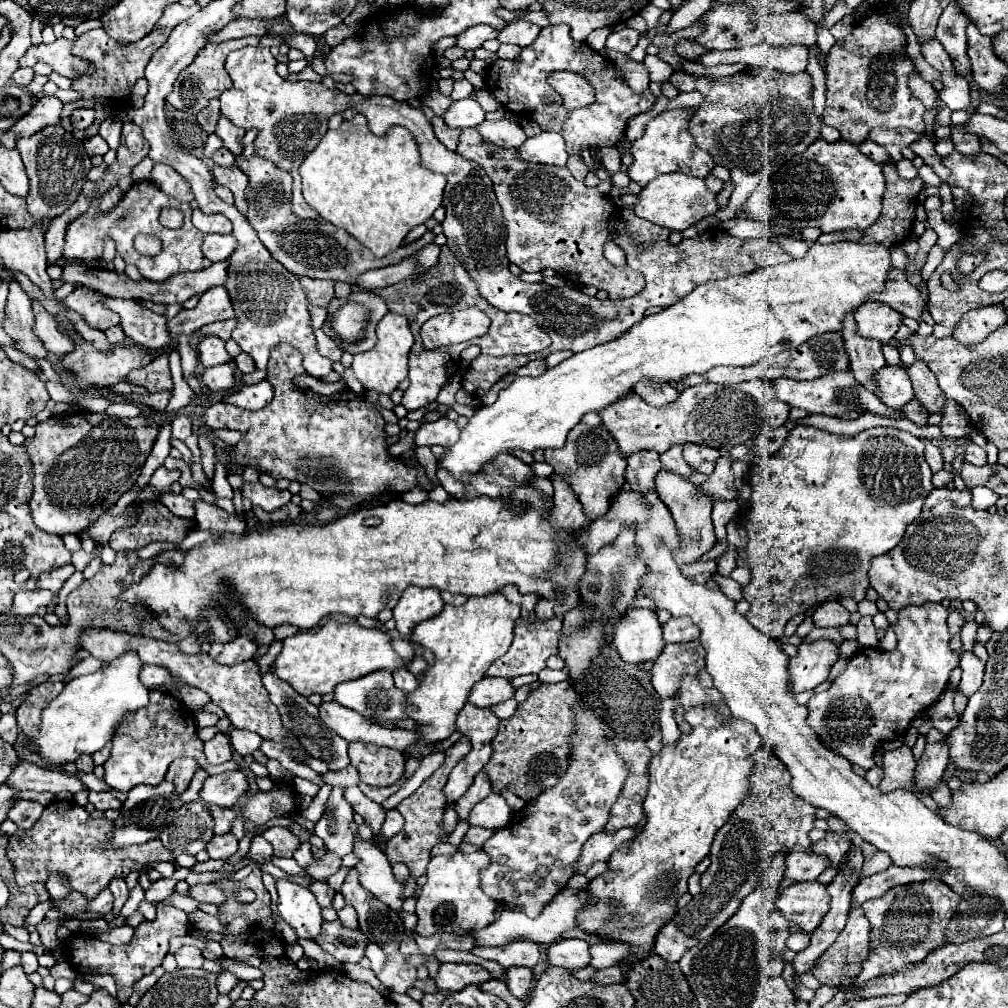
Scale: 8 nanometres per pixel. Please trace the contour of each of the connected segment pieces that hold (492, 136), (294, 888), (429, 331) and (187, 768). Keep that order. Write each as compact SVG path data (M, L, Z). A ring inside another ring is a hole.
M504 118L496 120L496 122L478 124L476 130L480 132L480 136L486 142L496 144L500 148L518 148L526 140L526 134L524 134L522 126L518 122L504 120Z
M278 880L278 912L296 930L300 938L316 940L320 936L322 916L314 894L308 888Z
M476 308L460 312L446 312L430 318L422 326L424 348L438 348L446 344L466 342L470 338L484 336L491 324L490 318Z
M180 758L180 760L174 760L174 764L168 768L166 780L174 782L176 792L182 794L190 786L190 780L196 770L198 770L198 762L194 758Z

